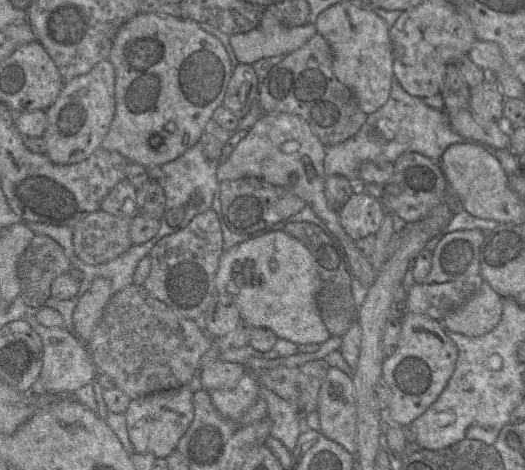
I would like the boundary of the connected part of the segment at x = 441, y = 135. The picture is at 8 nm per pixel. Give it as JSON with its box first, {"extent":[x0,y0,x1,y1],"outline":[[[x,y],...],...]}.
{"extent":[324,79,467,187],"outline":[[[393,79],[389,99],[376,112],[368,115],[360,130],[346,141],[326,148],[324,174],[326,177],[344,176],[357,187],[362,187],[366,183],[359,180],[358,167],[364,161],[394,163],[400,155],[409,152],[419,153],[432,161],[440,161],[450,145],[465,141],[467,140],[452,129],[446,112],[427,106],[423,98],[409,95]]]}

